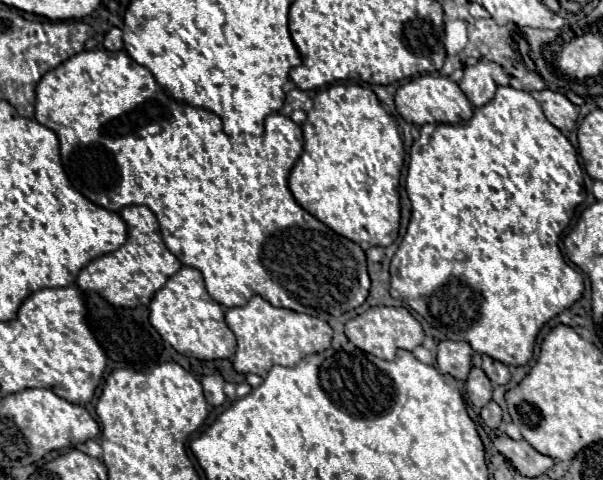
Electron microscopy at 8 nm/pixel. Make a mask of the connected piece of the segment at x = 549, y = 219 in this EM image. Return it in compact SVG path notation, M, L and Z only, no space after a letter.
M500 87L492 101L486 105L474 109L472 119L468 119L464 125L444 125L444 123L426 123L420 127L420 137L410 147L410 163L406 173L406 191L412 203L412 217L408 231L392 257L390 263L390 295L394 299L404 301L410 309L414 309L418 315L422 315L432 327L442 331L448 339L454 341L468 341L474 351L490 355L492 359L504 363L504 365L524 365L532 359L534 341L540 331L540 327L552 319L554 315L568 309L572 303L576 303L582 297L584 291L584 279L582 275L572 269L558 247L560 233L570 223L570 217L578 203L584 201L584 181L582 181L582 169L578 163L576 149L572 143L546 119L542 113L540 103L528 93L518 91L514 87Z

